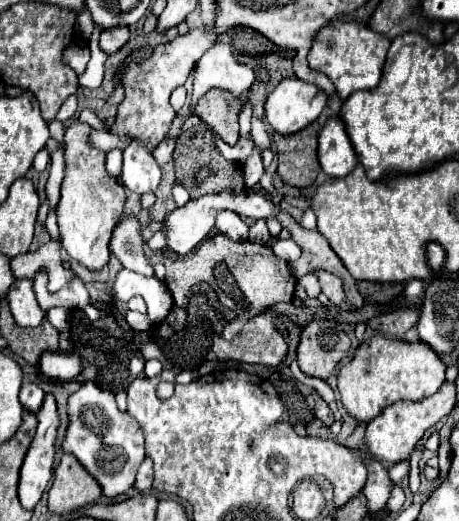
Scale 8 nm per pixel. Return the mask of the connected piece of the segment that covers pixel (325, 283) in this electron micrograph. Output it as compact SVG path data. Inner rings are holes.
M314 271L320 279L320 285L322 285L322 293L334 303L334 305L340 305L344 303L344 287L342 287L342 281L328 273L328 271Z

